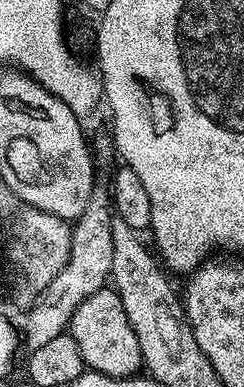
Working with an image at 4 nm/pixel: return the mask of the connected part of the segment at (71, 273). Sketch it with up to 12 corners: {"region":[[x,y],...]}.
{"region":[[96,186],[72,250],[20,324],[27,353],[67,331],[112,270],[112,196]]}

